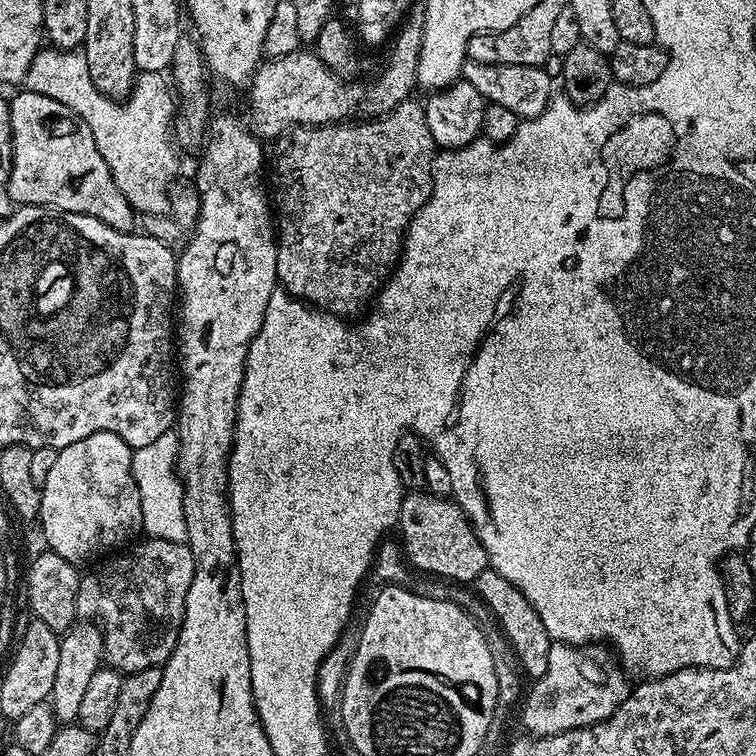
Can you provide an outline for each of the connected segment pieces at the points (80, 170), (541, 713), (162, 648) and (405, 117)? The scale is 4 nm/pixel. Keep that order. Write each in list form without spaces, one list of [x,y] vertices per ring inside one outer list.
[[[20,90],[16,97],[11,97],[8,113],[12,127],[12,169],[8,175],[8,193],[13,202],[20,206],[43,204],[46,208],[57,208],[59,212],[86,214],[106,222],[106,226],[119,232],[130,232],[137,227],[138,213],[114,182],[108,160],[102,158],[88,124],[82,123],[62,102],[27,90]]]
[[[554,642],[550,646],[546,674],[535,677],[536,685],[524,704],[525,733],[539,738],[585,728],[610,718],[622,706],[630,691],[629,677],[620,670],[600,676],[599,666],[580,652],[579,647],[570,644]]]
[[[144,538],[141,544],[135,544],[124,550],[129,552],[121,551],[121,556],[110,561],[97,576],[81,575],[78,586],[76,615],[98,621],[98,627],[104,636],[104,660],[107,667],[115,668],[121,674],[167,664],[180,637],[186,610],[186,594],[190,590],[190,582],[194,582],[196,569],[194,554],[186,542]]]
[[[409,98],[384,116],[364,118],[360,121],[362,121],[361,124],[348,124],[350,122],[297,124],[275,137],[276,149],[270,152],[272,180],[276,183],[276,196],[274,192],[274,208],[278,213],[276,278],[279,287],[289,292],[291,296],[296,296],[302,301],[333,314],[356,312],[360,308],[360,300],[370,299],[371,301],[377,295],[382,282],[388,279],[390,270],[395,268],[397,260],[400,259],[400,250],[404,242],[404,233],[408,231],[408,223],[412,221],[417,210],[426,203],[432,193],[432,162],[437,147],[432,140],[430,126],[426,126],[423,103],[419,99],[416,101],[416,98]]]

